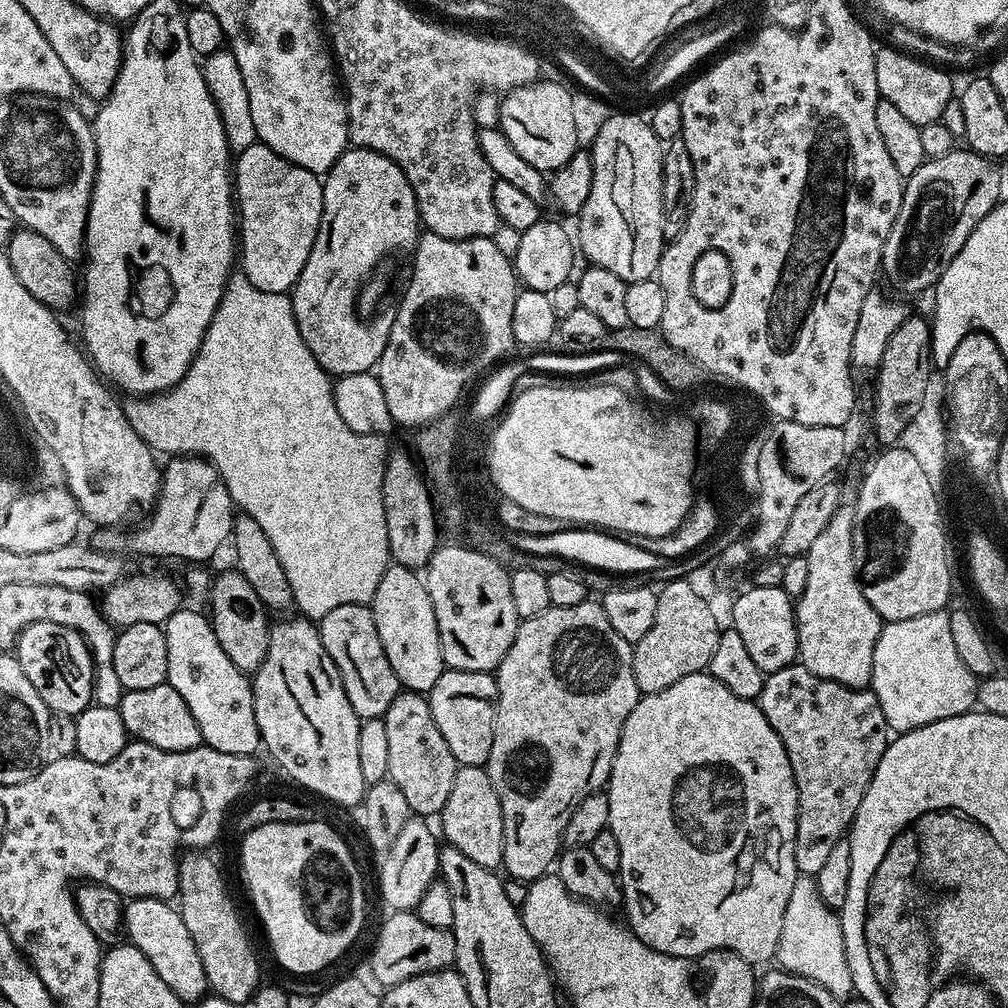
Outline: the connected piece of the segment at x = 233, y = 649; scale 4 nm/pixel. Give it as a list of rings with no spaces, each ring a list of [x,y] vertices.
[[[235,570],[224,572],[220,577],[213,579],[210,584],[212,596],[212,612],[210,619],[212,629],[218,638],[218,646],[238,670],[246,674],[255,674],[262,666],[268,649],[268,630],[270,627],[270,613],[264,604],[254,594],[254,586],[242,578],[242,574]]]

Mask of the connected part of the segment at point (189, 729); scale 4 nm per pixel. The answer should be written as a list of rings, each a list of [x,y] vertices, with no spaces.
[[[168,683],[150,686],[150,690],[130,690],[120,700],[122,722],[126,726],[129,737],[146,742],[150,746],[158,746],[158,750],[185,752],[194,750],[204,744],[202,734],[198,730],[198,722],[194,722],[194,714],[190,714],[190,706]]]

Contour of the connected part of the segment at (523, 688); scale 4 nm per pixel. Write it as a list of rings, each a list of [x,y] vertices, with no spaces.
[[[589,598],[578,602],[578,606],[562,606],[561,608],[550,607],[542,614],[538,614],[529,620],[521,620],[518,630],[514,634],[514,642],[510,642],[510,650],[506,650],[506,654],[502,658],[500,667],[495,669],[494,675],[496,677],[496,717],[494,718],[494,738],[490,746],[490,758],[487,762],[488,777],[490,782],[494,782],[494,790],[498,790],[498,802],[502,802],[502,830],[504,831],[504,849],[502,850],[502,858],[504,859],[502,868],[503,871],[508,871],[507,875],[514,880],[522,880],[531,882],[536,880],[539,876],[545,875],[555,865],[556,857],[562,851],[562,841],[564,838],[564,831],[566,830],[566,822],[570,822],[570,814],[574,814],[574,810],[580,803],[590,794],[601,791],[607,785],[610,774],[612,773],[612,763],[616,757],[618,750],[618,742],[622,734],[622,726],[626,722],[626,718],[630,718],[630,710],[634,710],[634,706],[640,700],[642,695],[638,682],[634,682],[634,662],[632,661],[633,645],[626,638],[622,638],[622,634],[618,634],[618,630],[614,630],[614,626],[610,626],[610,618],[606,618],[604,613],[603,603],[594,602],[595,599]]]

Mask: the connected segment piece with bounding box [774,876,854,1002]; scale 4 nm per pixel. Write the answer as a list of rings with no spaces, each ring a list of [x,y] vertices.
[[[800,876],[794,882],[794,890],[790,890],[790,902],[786,902],[786,914],[782,917],[782,938],[778,938],[778,950],[774,960],[784,971],[818,982],[818,986],[825,988],[841,1002],[847,1001],[853,995],[852,975],[846,962],[846,946],[842,938],[840,917],[826,906],[826,902],[822,902],[822,894],[818,894],[818,886],[813,877]]]

